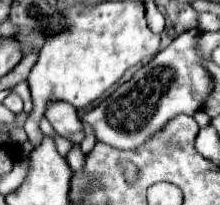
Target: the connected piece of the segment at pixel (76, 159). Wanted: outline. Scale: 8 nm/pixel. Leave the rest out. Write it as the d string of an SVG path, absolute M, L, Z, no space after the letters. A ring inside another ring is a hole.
M78 145L72 147L72 151L68 153L66 161L68 161L68 165L70 165L74 171L82 171L82 169L84 169L84 153L80 151Z

